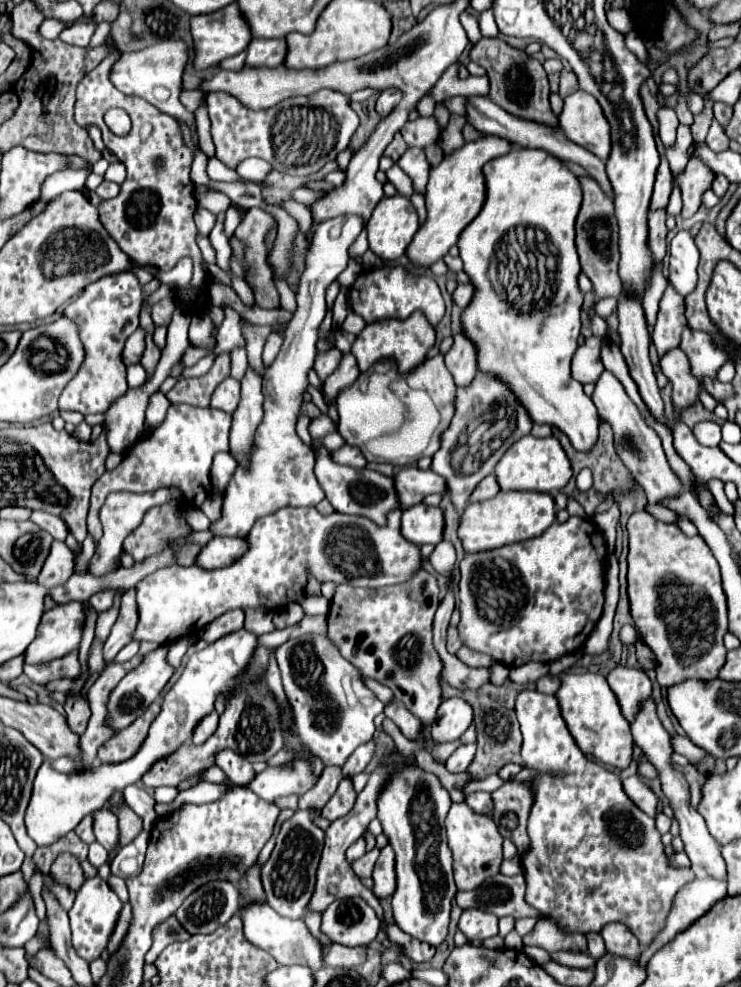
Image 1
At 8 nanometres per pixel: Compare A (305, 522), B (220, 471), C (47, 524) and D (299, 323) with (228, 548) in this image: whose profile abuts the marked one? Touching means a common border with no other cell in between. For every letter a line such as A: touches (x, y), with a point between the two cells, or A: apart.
A: touches (225, 566)
B: apart
C: apart
D: touches (229, 536)

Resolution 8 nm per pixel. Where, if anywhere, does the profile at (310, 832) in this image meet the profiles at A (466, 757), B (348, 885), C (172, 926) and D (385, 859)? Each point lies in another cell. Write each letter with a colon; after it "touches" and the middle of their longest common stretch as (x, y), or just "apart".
A: apart
B: touches (314, 887)
C: apart
D: apart

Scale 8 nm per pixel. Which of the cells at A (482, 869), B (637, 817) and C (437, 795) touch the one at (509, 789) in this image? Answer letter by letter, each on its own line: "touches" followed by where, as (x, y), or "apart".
A: touches (496, 826)
B: touches (528, 818)
C: apart

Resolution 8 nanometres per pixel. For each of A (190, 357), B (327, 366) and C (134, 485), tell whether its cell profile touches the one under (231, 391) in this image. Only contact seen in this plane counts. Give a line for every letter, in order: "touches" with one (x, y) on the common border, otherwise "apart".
A: apart
B: apart
C: touches (221, 410)

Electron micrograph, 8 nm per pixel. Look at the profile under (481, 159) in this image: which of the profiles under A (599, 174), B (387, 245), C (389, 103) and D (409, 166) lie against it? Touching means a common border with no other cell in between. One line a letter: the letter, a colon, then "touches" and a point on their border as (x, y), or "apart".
A: touches (500, 136)
B: touches (412, 239)
C: apart
D: touches (427, 181)

